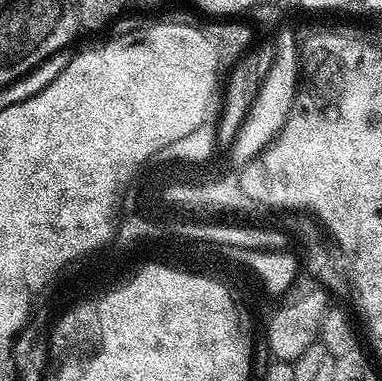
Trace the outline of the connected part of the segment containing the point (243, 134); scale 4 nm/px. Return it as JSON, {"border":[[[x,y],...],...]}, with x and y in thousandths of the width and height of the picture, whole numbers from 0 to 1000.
{"border":[[[733,71],[723,81],[725,142],[715,152],[712,176],[704,178],[702,194],[691,199],[670,260],[662,262],[660,281],[652,283],[649,299],[641,304],[636,323],[628,328],[628,341],[602,383],[599,407],[618,425],[613,428],[618,438],[644,438],[644,425],[665,428],[696,383],[738,354],[746,320],[741,304],[764,281],[772,252],[783,241],[783,228],[777,228],[777,199],[788,194],[783,113],[777,115],[770,84],[751,71]]]}

